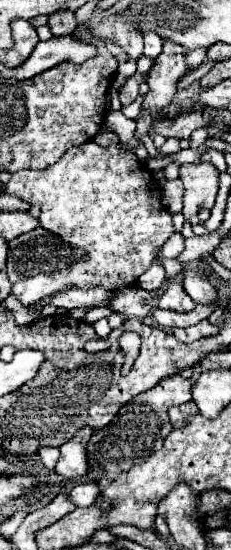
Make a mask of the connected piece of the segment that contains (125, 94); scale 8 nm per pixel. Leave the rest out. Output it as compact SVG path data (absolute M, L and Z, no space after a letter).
M135 74L133 78L129 78L129 80L125 82L125 86L123 86L121 92L119 92L119 98L121 98L121 104L123 104L123 106L129 106L129 104L137 98L137 94L139 94L139 84L141 84L145 78L147 78L147 76Z

